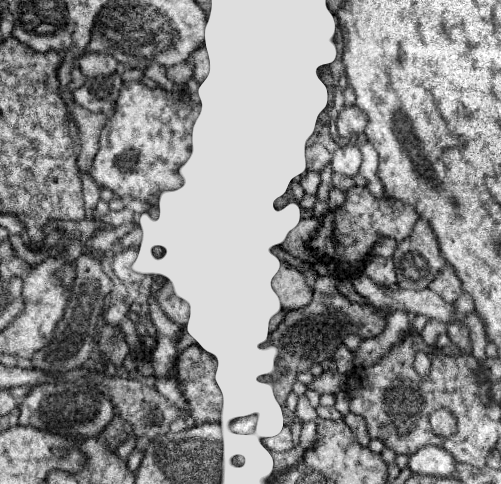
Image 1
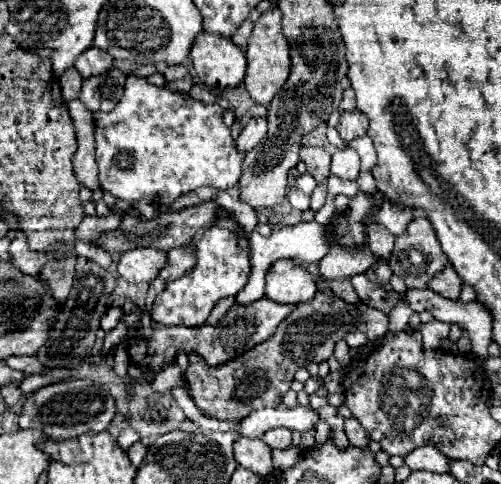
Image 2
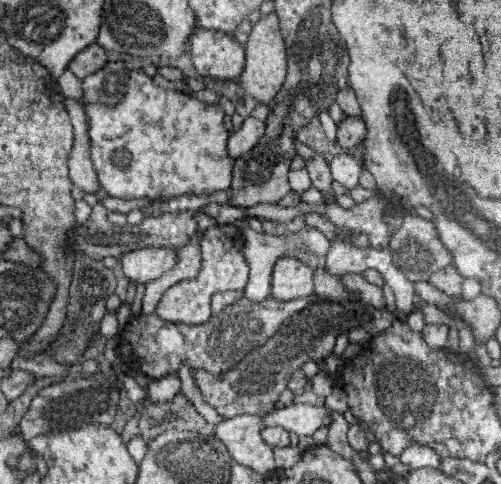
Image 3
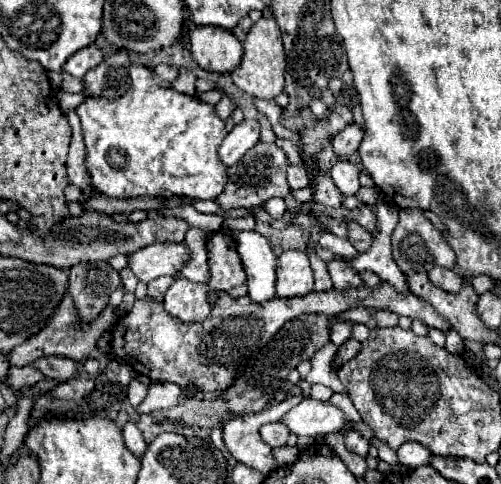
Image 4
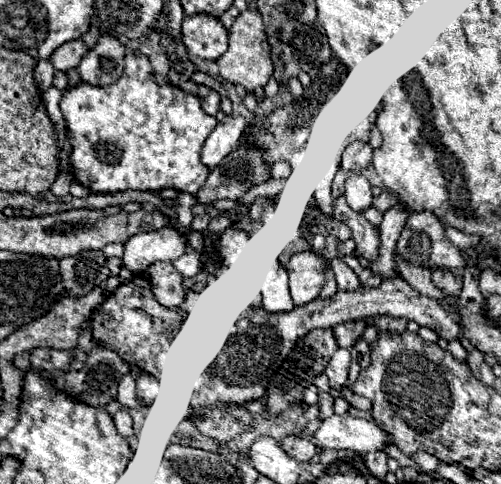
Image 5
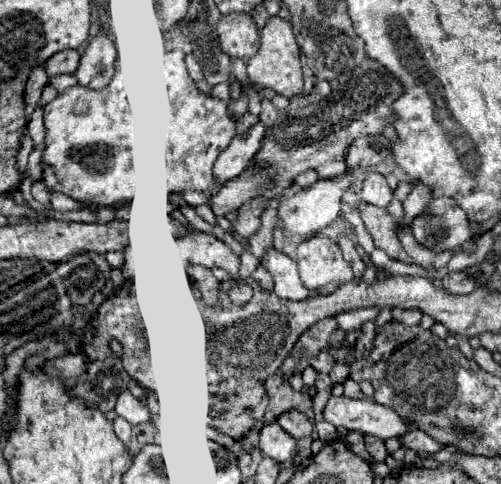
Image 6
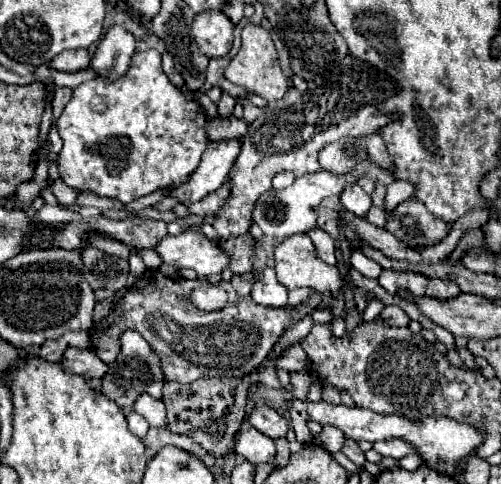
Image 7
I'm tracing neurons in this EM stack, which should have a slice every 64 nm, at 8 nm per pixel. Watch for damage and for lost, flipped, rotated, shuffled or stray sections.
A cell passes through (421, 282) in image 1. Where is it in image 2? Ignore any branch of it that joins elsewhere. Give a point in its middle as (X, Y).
(417, 257)

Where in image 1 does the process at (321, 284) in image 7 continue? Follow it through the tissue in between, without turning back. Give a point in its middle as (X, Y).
(283, 286)

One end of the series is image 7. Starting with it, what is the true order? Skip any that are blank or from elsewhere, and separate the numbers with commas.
7, 6, 5, 4, 3, 2, 1

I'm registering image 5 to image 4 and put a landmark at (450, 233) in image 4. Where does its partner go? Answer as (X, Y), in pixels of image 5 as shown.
(456, 237)

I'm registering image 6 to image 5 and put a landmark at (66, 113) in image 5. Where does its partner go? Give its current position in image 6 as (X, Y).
(53, 121)

